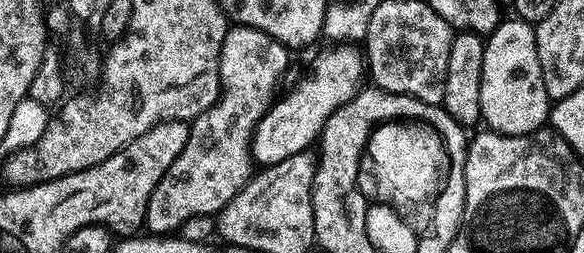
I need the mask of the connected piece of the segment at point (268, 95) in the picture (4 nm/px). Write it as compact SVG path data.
M248 24L227 27L220 56L224 95L208 111L193 120L184 150L180 150L176 162L168 166L168 174L164 174L156 190L152 190L144 225L147 233L177 233L188 219L195 218L196 215L214 216L221 212L224 206L228 206L228 202L232 202L236 194L240 194L240 190L250 181L256 168L256 161L252 155L254 130L272 107L272 101L275 99L274 87L290 64L289 55L291 56L291 53L285 44L260 28Z

